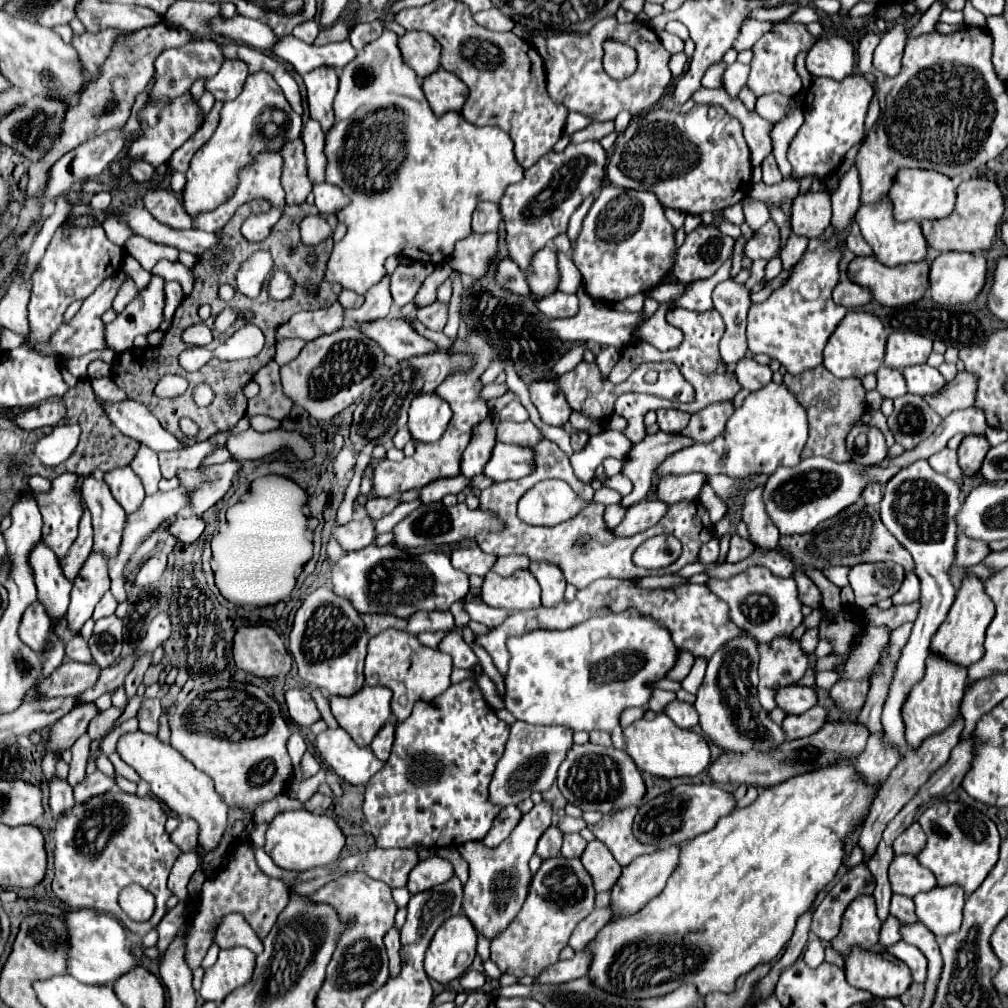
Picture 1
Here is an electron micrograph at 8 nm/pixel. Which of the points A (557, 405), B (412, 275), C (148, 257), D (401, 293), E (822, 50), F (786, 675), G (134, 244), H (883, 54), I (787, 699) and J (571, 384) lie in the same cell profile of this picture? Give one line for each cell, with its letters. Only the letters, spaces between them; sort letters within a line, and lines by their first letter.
A
B D
C G
E
F
H
I
J

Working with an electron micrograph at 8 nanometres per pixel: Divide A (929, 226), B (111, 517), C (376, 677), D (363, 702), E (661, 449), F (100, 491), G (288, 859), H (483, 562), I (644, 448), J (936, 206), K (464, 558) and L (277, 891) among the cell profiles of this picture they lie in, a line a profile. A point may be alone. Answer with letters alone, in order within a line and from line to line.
A
B F
C
D
E I
G
H K
J
L

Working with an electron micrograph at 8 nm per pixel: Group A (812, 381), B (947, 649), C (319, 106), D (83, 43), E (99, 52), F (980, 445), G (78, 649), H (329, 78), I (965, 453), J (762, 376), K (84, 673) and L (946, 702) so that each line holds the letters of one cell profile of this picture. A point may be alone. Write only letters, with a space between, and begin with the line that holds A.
A
B
C H
D E
F I
G
J
K
L

